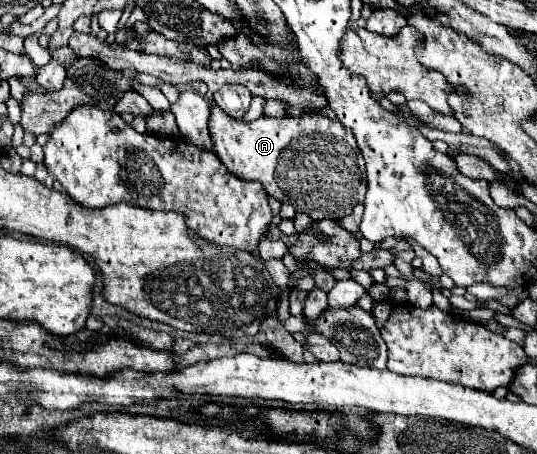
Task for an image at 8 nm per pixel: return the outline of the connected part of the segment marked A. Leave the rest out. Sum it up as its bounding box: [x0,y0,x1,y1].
[211,106,367,220]

